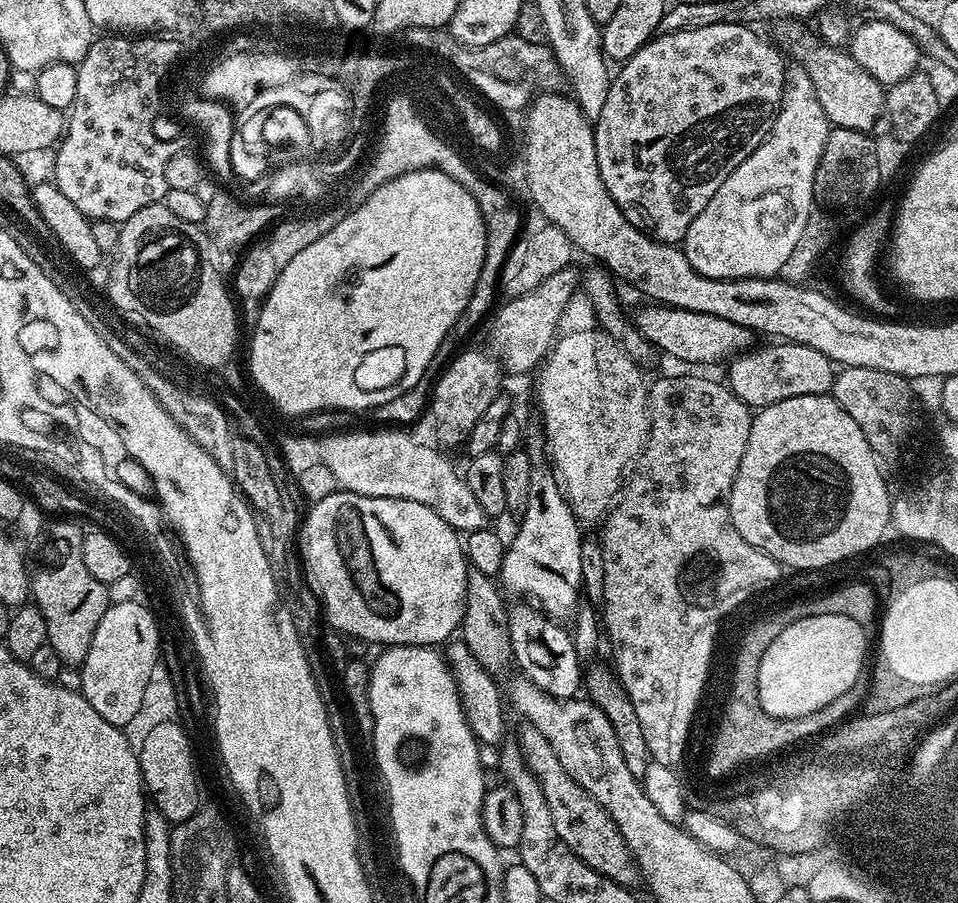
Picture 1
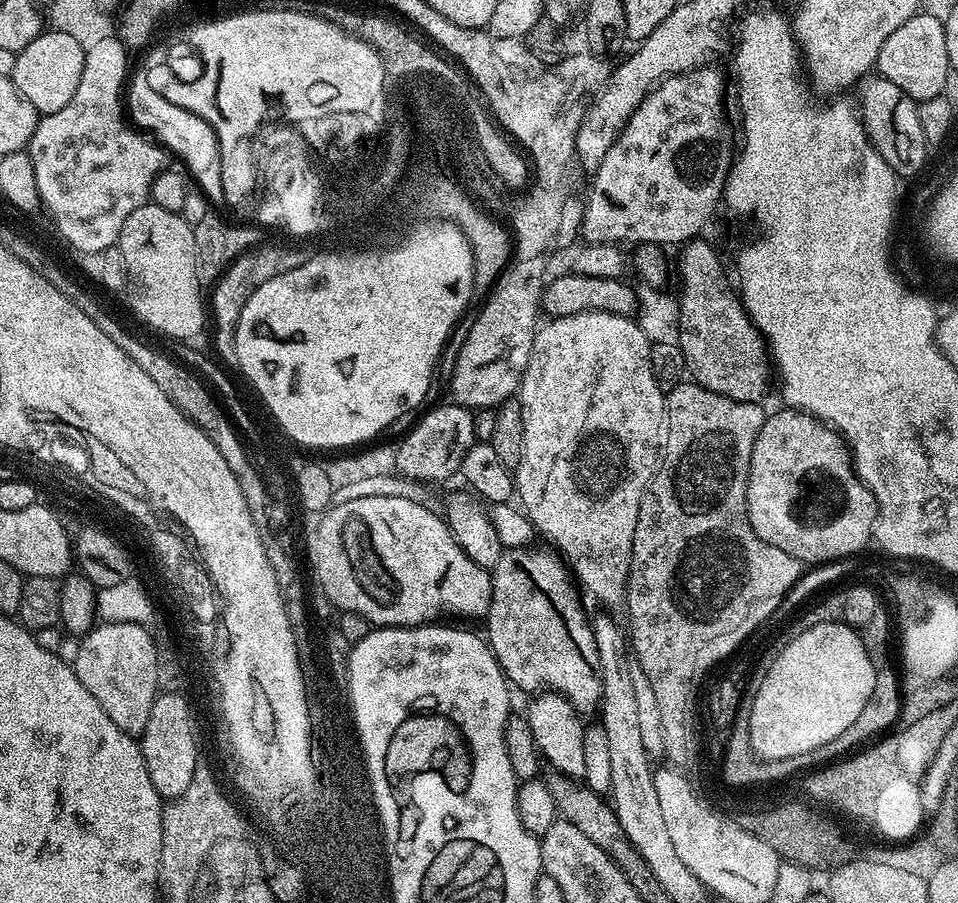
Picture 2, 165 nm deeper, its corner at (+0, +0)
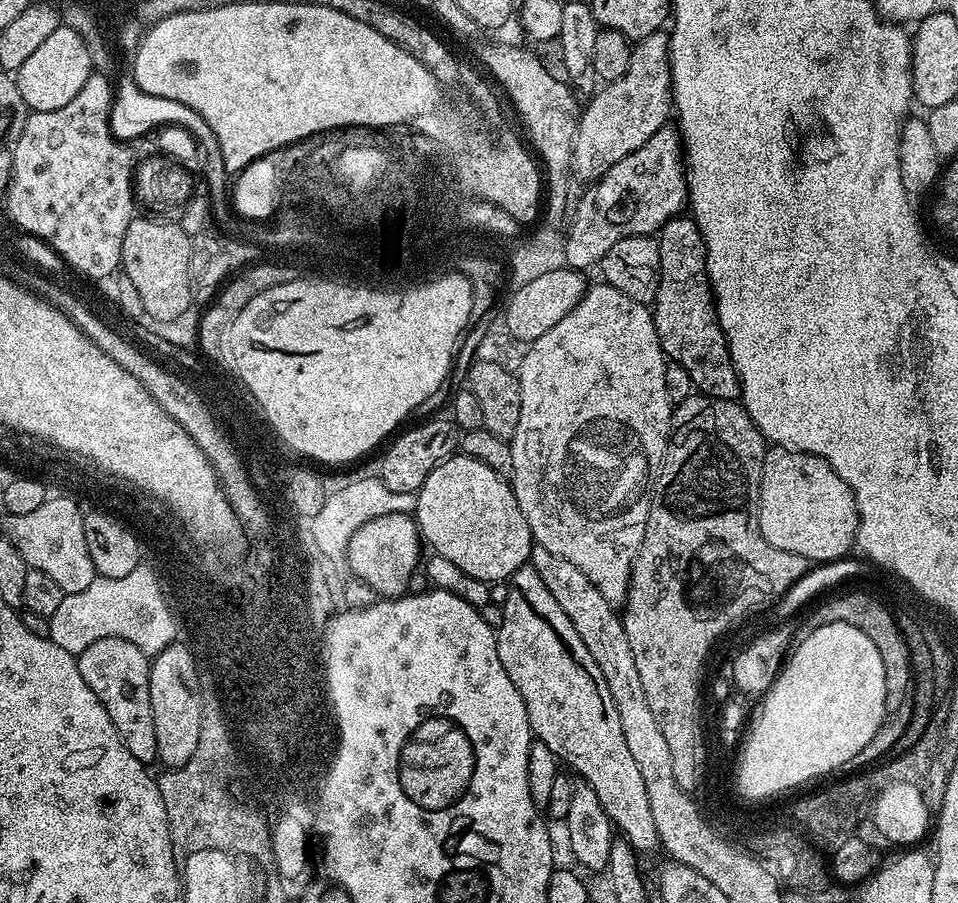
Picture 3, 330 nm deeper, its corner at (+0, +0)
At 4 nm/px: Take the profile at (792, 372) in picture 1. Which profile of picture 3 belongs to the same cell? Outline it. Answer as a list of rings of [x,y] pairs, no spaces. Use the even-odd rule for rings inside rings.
[[[690,216],[671,219],[660,229],[657,240],[660,272],[652,313],[665,357],[686,370],[693,387],[701,395],[736,400],[740,395],[740,380],[716,317],[716,301],[708,285],[706,242],[702,242],[696,221]]]

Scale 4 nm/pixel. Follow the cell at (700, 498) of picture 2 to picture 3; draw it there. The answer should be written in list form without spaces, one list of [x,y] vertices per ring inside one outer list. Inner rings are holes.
[[[693,394],[681,404],[675,405],[672,413],[671,440],[667,452],[664,453],[662,467],[654,480],[652,493],[652,505],[648,515],[646,534],[642,538],[642,546],[632,563],[632,577],[628,583],[628,596],[622,605],[622,619],[626,638],[630,638],[630,650],[634,650],[634,666],[638,666],[638,675],[642,681],[642,691],[646,693],[646,706],[654,713],[658,721],[658,727],[662,729],[662,735],[666,738],[666,747],[670,750],[670,758],[674,762],[674,778],[678,786],[692,785],[697,782],[699,762],[701,761],[701,734],[697,728],[696,718],[696,680],[700,670],[701,657],[706,656],[709,640],[725,625],[733,621],[735,617],[744,613],[745,609],[752,608],[755,604],[767,603],[773,605],[779,601],[798,581],[810,571],[810,562],[802,558],[802,554],[790,554],[790,550],[778,550],[778,546],[770,546],[766,538],[760,533],[760,483],[762,482],[762,466],[766,441],[754,426],[748,411],[743,403],[736,400],[719,400],[718,398]]]

